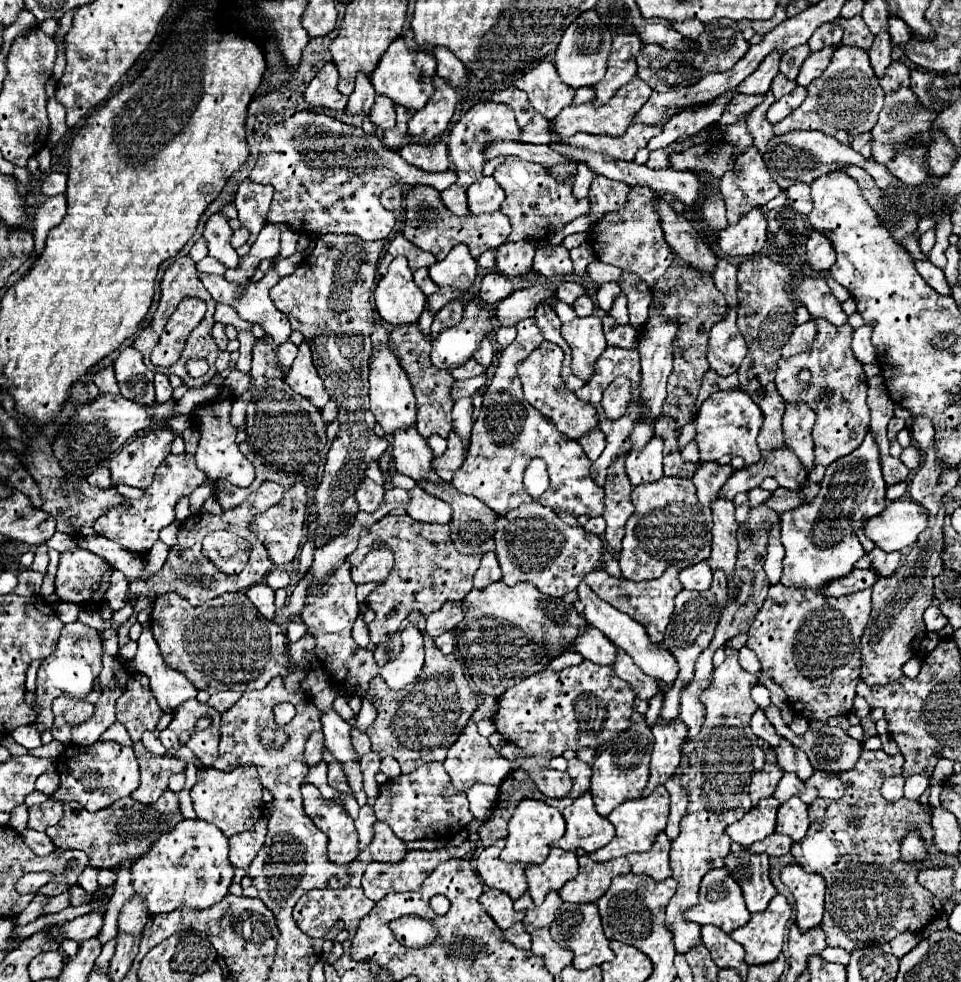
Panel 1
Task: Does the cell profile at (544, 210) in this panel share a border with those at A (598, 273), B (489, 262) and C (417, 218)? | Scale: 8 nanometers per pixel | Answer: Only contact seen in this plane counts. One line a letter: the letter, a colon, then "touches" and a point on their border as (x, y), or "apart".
A: apart
B: apart
C: touches (508, 221)

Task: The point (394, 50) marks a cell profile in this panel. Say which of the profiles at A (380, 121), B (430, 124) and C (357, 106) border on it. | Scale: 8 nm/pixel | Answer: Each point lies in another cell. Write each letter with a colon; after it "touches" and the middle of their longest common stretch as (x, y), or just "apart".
A: touches (388, 97)
B: touches (431, 95)
C: touches (373, 86)

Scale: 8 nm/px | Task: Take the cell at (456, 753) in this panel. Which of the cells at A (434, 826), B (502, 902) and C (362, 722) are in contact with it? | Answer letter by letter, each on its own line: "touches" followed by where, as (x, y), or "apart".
A: touches (451, 779)
B: apart
C: apart

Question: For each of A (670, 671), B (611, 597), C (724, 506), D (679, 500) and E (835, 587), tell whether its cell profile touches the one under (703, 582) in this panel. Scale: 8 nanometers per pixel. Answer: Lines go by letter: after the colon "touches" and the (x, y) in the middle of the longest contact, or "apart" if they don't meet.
A: apart
B: touches (679, 579)
C: touches (709, 566)
D: touches (692, 564)
E: apart

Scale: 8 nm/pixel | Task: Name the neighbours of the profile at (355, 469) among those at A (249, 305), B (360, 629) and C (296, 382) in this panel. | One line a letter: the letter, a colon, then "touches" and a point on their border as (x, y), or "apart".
A: touches (277, 307)
B: apart
C: touches (317, 371)

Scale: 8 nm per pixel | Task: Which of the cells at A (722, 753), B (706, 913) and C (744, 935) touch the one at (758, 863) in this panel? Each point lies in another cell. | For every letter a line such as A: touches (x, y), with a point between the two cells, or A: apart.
A: touches (724, 859)
B: touches (739, 888)
C: touches (765, 907)

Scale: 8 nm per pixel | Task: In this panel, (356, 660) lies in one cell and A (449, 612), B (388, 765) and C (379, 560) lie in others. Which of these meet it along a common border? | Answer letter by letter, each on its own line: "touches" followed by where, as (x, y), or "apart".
A: apart
B: apart
C: touches (351, 577)

